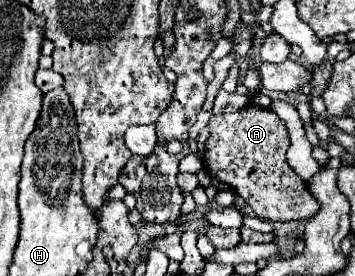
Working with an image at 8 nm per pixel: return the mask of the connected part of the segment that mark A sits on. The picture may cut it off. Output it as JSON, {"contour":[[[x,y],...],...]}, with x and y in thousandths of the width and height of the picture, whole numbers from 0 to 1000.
{"contour":[[[696,380],[662,409],[600,417],[589,438],[594,496],[572,591],[594,641],[668,692],[690,736],[735,793],[758,801],[842,801],[893,772],[893,728],[870,699],[865,663],[825,627],[803,554],[814,540],[814,489],[797,438],[763,395]]]}

